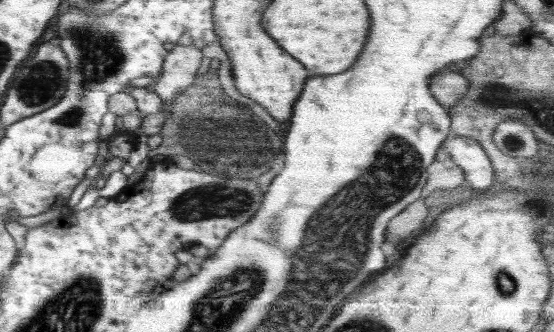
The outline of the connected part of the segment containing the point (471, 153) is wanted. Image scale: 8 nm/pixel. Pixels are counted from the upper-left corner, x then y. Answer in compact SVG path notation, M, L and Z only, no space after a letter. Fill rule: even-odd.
M457 135L447 138L440 150L445 150L458 167L463 169L465 183L480 191L487 192L495 179L492 164L481 144L467 136Z

